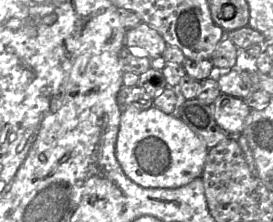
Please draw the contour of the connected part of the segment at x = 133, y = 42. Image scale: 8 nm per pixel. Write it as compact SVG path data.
M141 22L136 27L126 30L124 46L154 59L162 56L167 43L154 28Z

